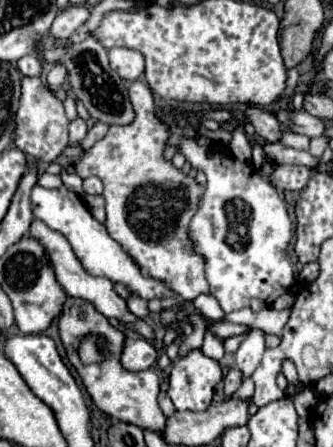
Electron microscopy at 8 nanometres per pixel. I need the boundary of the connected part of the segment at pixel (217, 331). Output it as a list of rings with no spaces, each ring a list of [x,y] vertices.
[[[218,321],[218,323],[212,323],[212,333],[220,339],[228,339],[232,335],[242,335],[246,333],[250,327],[248,325],[234,325],[234,323],[228,323],[228,321]]]

